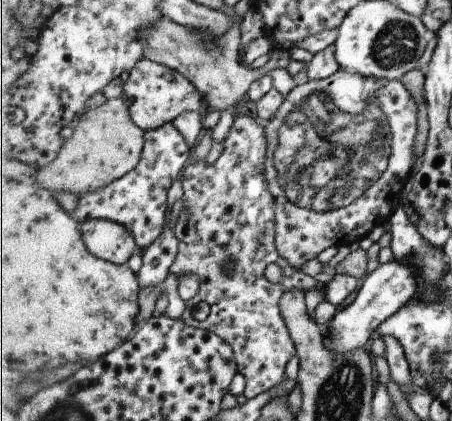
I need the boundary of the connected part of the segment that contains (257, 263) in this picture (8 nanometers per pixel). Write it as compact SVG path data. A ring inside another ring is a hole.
M241 111L235 117L234 125L226 140L222 141L223 151L211 166L205 160L189 159L181 182L183 187L184 207L191 213L187 221L185 235L180 241L175 263L170 267L171 273L179 277L183 274L193 274L200 279L200 290L195 297L184 302L185 309L182 319L186 324L210 331L226 340L235 352L238 371L246 379L244 395L247 400L253 399L279 385L286 378L285 367L296 355L297 348L290 335L287 321L283 317L283 295L293 289L301 289L306 293L315 287L323 287L327 295L327 285L306 275L300 269L293 269L287 259L279 255L276 246L277 223L275 223L275 195L267 189L265 179L267 157L267 137L265 137L265 122L257 115ZM269 263L276 263L282 271L281 280L271 283L265 278L265 269ZM199 303L208 303L210 313L202 322L195 321L191 311Z

